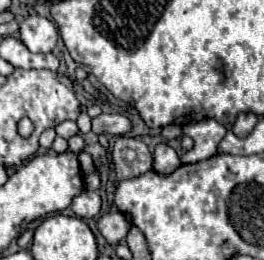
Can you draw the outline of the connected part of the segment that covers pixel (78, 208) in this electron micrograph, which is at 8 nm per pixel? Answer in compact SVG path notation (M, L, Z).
M85 190L81 192L73 204L71 204L71 210L79 216L79 218L95 218L101 210L101 196L99 192L95 190Z

